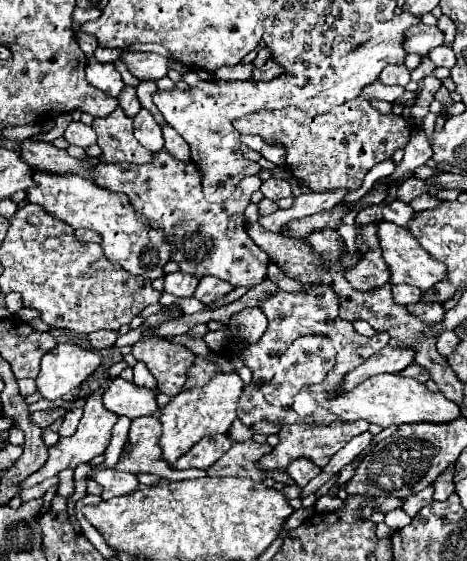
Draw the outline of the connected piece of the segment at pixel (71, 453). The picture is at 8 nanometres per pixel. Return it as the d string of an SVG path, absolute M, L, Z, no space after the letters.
M104 384L102 388L98 388L94 394L90 394L90 396L86 398L86 404L84 404L84 416L82 416L80 424L78 424L76 434L70 436L70 438L60 438L52 448L48 448L50 456L48 456L46 464L44 464L38 472L34 472L32 476L28 476L28 478L20 484L20 490L32 488L32 486L36 486L38 482L42 482L44 478L52 478L52 476L56 476L58 472L62 472L62 470L66 470L66 468L72 468L72 470L74 470L78 464L86 464L86 462L90 462L94 456L104 454L104 450L108 448L108 442L110 442L112 428L114 428L114 424L116 424L116 420L118 420L116 414L106 412L106 408L102 406L100 396L102 396L102 390L104 390L104 388L106 388L106 384Z

